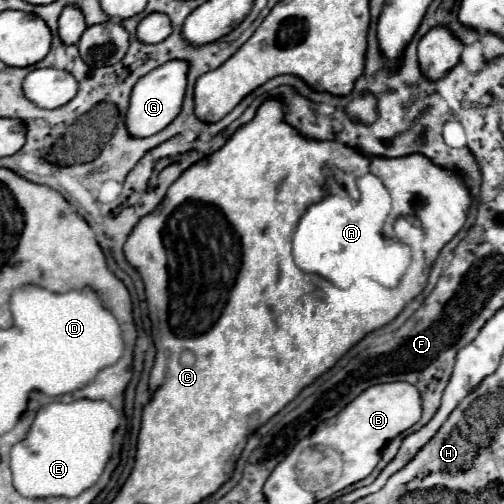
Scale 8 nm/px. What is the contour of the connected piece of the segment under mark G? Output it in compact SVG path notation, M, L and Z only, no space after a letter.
M170 60L168 64L154 68L152 72L148 72L136 82L130 98L128 116L126 116L126 126L130 136L134 138L152 136L164 130L178 116L186 92L186 74L188 74L188 64L184 64L184 60Z

